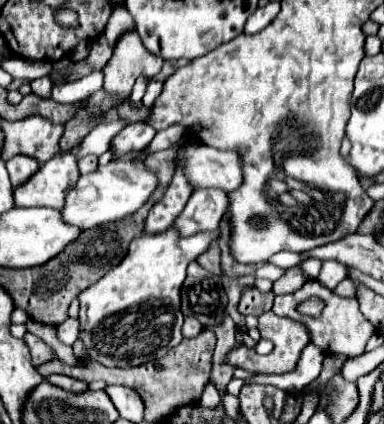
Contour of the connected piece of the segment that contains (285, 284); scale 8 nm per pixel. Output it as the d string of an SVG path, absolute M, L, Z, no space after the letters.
M301 265L289 267L289 269L285 269L285 273L281 275L281 279L277 279L277 281L273 283L273 293L275 293L275 295L293 293L293 291L297 291L305 281L309 281L309 277L307 277L307 273L301 269Z

